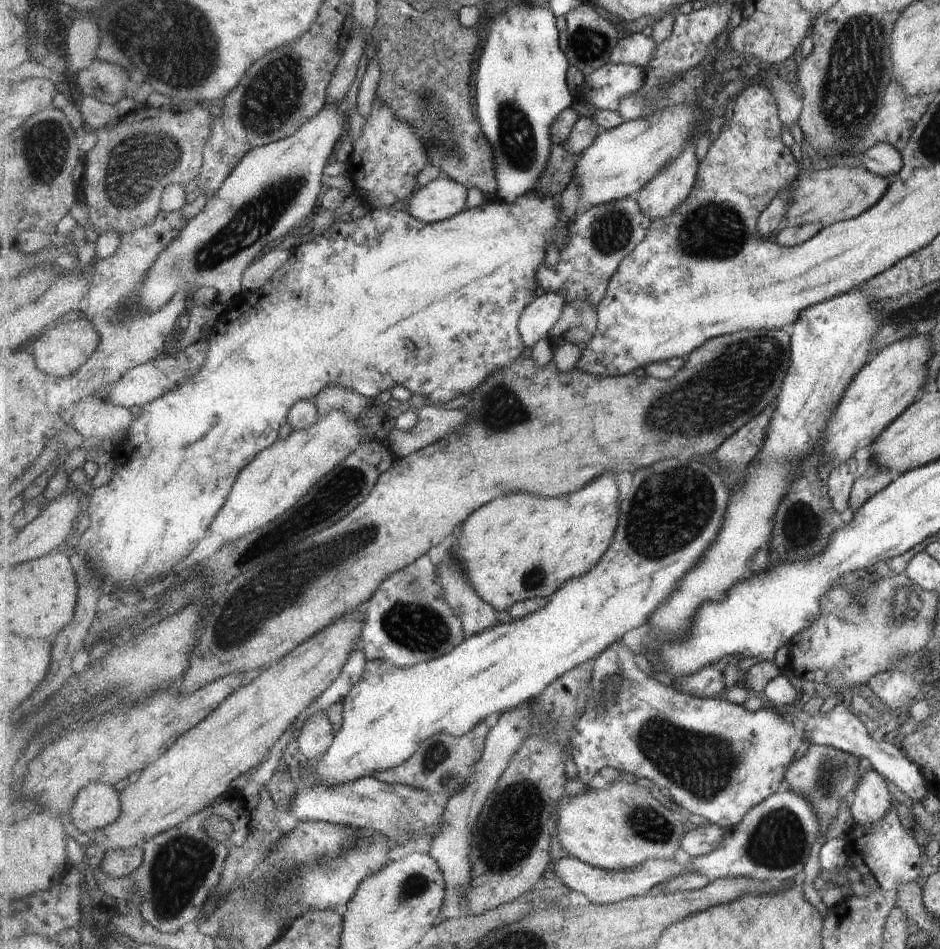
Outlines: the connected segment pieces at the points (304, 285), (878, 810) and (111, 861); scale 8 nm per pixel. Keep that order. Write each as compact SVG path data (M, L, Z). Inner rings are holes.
M533 190L515 200L514 203L488 199L480 207L466 208L461 214L436 223L423 222L415 218L408 210L399 211L397 207L368 210L362 219L353 219L348 223L337 220L321 236L293 249L288 261L277 269L262 287L254 292L241 292L238 298L229 304L227 312L216 322L210 333L208 338L210 349L207 362L201 372L184 385L174 388L164 397L141 407L141 414L134 419L127 436L117 446L117 450L112 452L117 468L116 474L107 484L88 492L85 507L90 523L82 535L75 537L73 547L105 583L103 588L109 594L107 597L137 602L142 598L139 596L140 593L151 594L147 588L156 587L159 581L163 581L174 573L179 562L188 561L199 542L208 535L211 523L229 499L231 489L238 479L238 473L260 452L271 448L277 442L281 426L287 421L291 408L299 401L311 401L325 387L331 385L358 392L367 399L374 398L374 401L381 392L391 390L395 386L404 386L413 394L423 396L426 399L425 404L432 403L433 406L441 406L463 394L473 393L484 381L490 380L490 376L493 376L500 368L519 359L526 346L523 344L518 328L523 311L537 298L538 270L547 256L547 246L554 242L561 252L561 247L564 246L570 233L570 226L571 222L568 222L562 214L558 197L546 197L539 191ZM237 350L261 350L257 358L259 369L254 372L247 369L251 368L251 362L247 362L247 354L243 356Z
M873 770L860 774L849 807L855 825L868 827L888 813L893 804L885 787L885 779Z
M140 846L118 851L107 851L101 862L102 869L113 878L122 879L134 873L144 861Z

